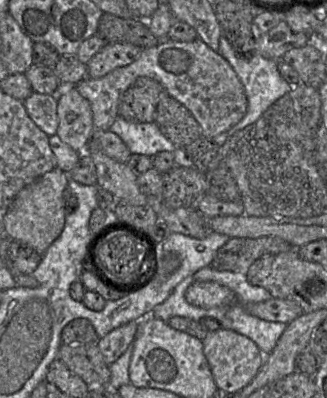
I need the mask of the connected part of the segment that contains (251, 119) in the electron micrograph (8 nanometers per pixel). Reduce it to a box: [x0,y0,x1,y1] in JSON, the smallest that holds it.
[212,34,293,147]

